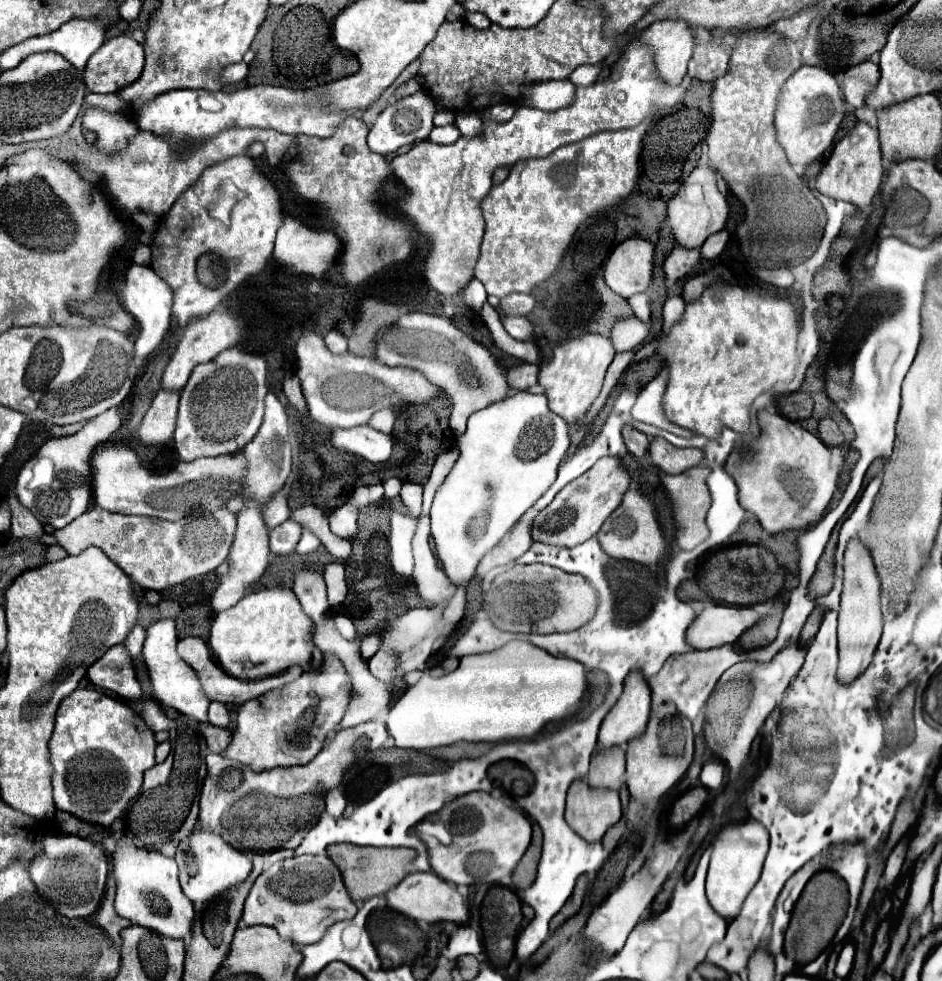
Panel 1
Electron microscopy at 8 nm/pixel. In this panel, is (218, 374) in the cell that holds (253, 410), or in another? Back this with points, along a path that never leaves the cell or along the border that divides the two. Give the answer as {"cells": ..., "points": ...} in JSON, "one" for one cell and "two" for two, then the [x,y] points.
{"cells":"one","points":[[233,396]]}

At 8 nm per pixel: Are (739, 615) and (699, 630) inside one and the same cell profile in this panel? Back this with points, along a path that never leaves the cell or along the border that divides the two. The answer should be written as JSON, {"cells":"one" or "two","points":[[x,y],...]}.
{"cells":"one","points":[[719,624]]}

